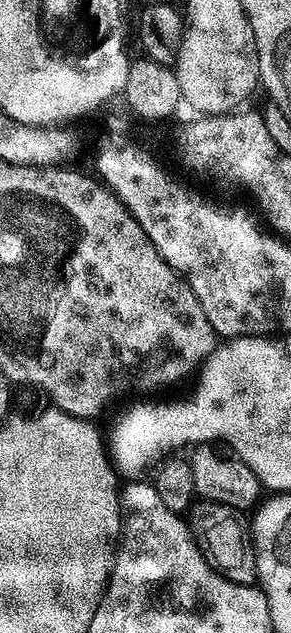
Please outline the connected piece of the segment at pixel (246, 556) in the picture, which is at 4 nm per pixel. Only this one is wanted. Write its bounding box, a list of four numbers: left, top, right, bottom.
[189,500,259,585]

